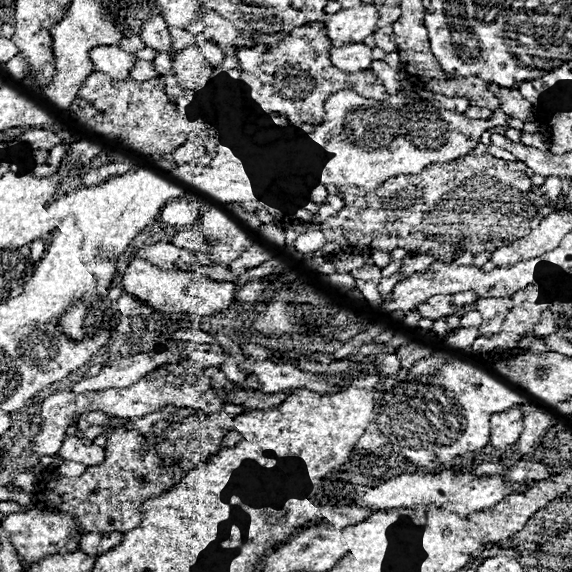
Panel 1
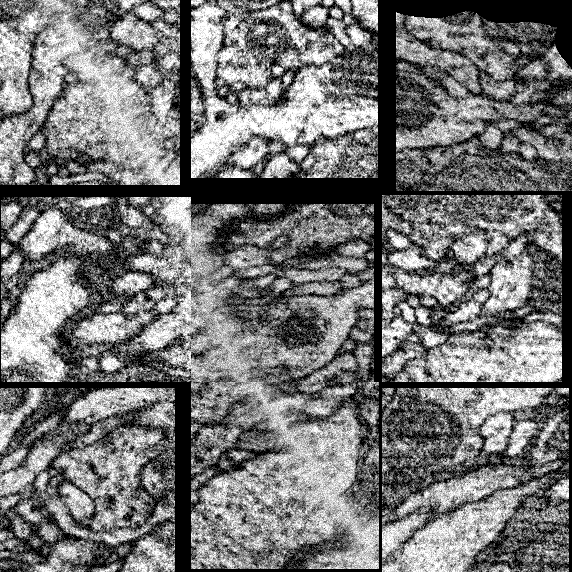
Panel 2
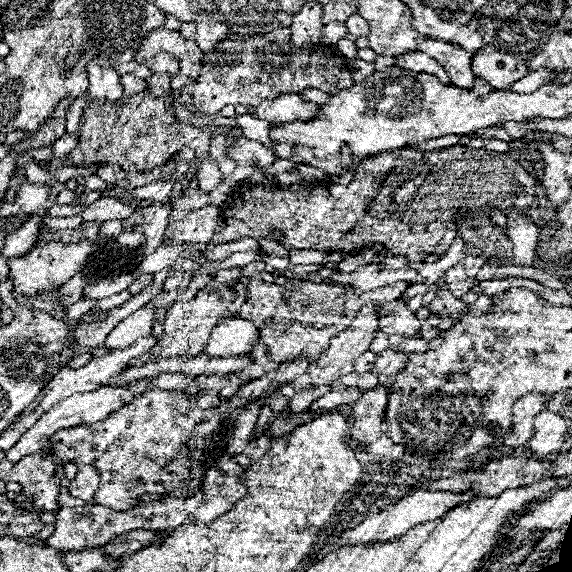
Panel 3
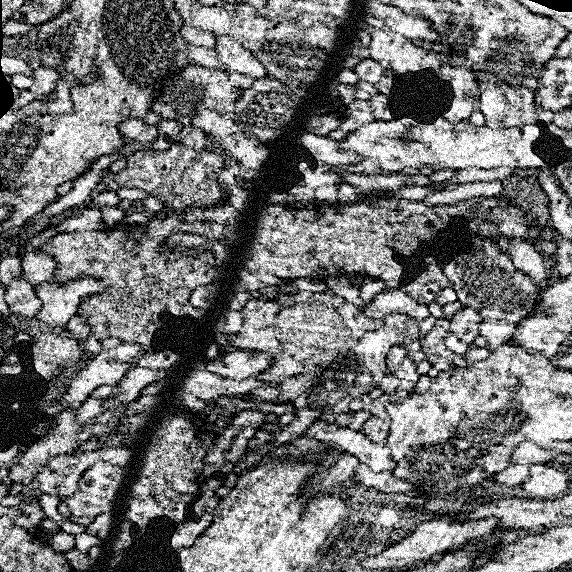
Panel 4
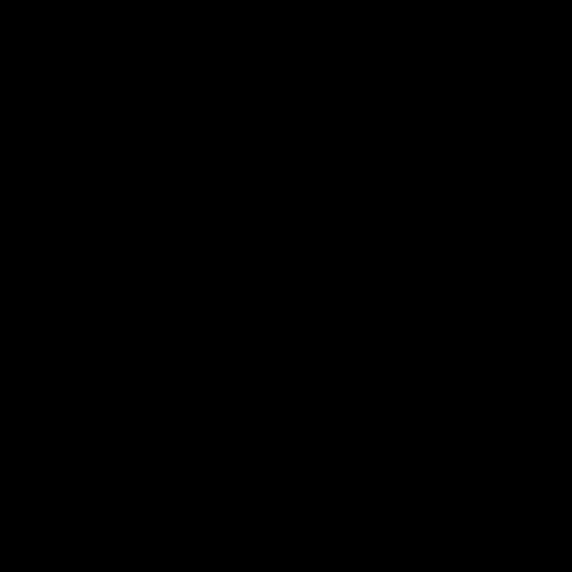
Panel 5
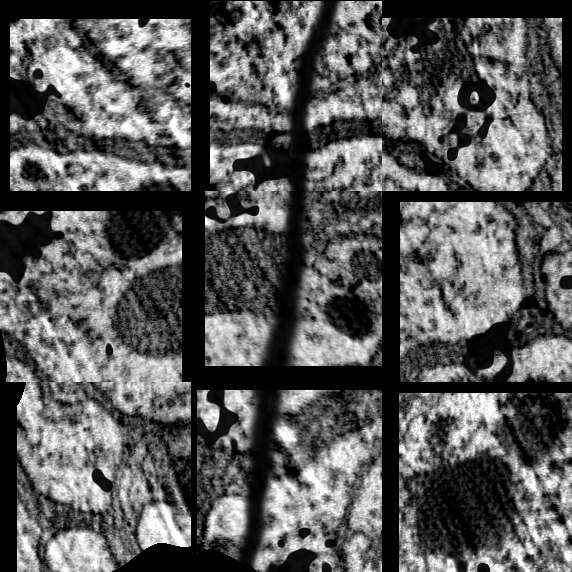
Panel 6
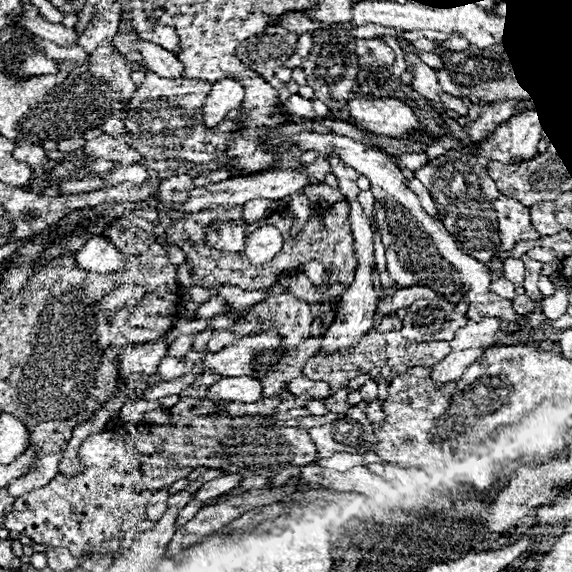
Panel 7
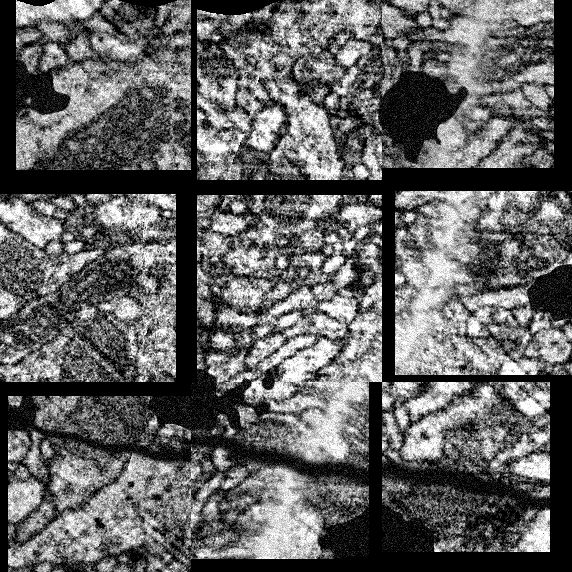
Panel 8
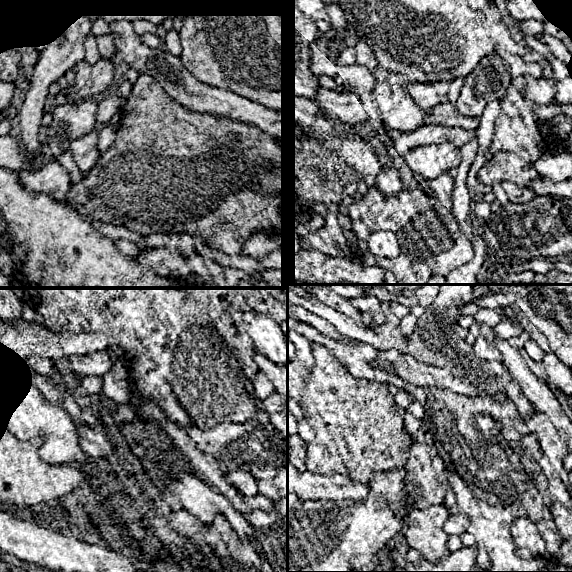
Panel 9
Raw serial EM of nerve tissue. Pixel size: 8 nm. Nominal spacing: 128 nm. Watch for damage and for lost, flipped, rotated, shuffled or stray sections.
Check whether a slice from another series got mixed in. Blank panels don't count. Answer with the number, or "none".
6

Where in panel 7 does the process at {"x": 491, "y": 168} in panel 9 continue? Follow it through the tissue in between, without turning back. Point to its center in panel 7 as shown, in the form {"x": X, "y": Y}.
{"x": 267, "y": 51}

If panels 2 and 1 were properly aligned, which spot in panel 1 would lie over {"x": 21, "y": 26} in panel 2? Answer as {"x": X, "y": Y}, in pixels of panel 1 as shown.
{"x": 57, "y": 10}

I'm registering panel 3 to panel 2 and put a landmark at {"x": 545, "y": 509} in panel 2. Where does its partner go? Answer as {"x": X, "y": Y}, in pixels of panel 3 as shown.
{"x": 561, "y": 519}

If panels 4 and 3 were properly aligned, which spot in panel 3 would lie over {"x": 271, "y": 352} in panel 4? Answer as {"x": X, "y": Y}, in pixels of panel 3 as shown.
{"x": 277, "y": 320}

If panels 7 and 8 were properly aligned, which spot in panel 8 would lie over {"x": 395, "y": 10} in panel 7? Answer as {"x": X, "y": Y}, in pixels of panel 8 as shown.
{"x": 432, "y": 25}

